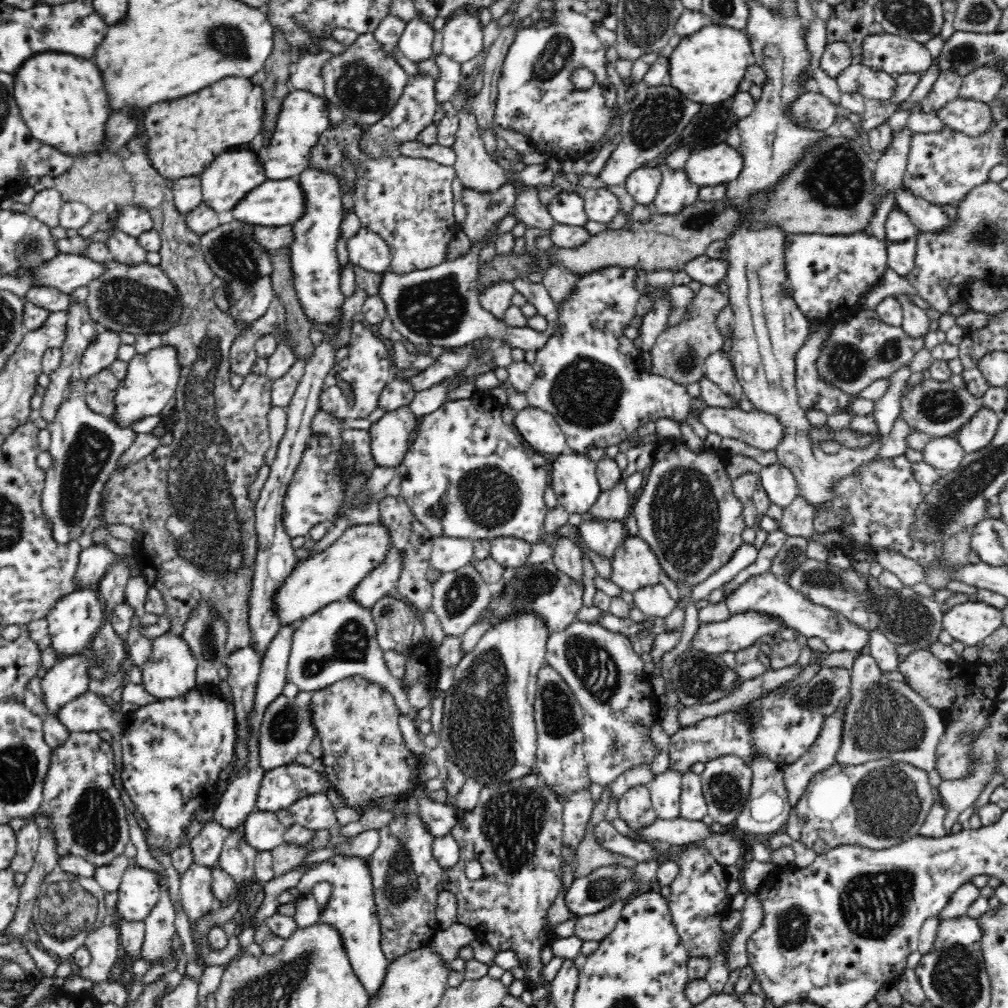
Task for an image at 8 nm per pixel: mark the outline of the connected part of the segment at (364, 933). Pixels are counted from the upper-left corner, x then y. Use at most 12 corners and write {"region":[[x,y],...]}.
{"region":[[368,857],[322,861],[300,894],[332,886],[320,921],[342,935],[354,973],[374,996],[389,966]]}

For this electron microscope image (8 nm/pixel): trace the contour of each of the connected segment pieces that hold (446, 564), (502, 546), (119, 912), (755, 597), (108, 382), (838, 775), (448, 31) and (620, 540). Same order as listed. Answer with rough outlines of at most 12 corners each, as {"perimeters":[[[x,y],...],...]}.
{"perimeters":[[[436,537],[431,567],[452,572],[474,559],[473,542]],[[512,537],[492,539],[489,557],[506,570],[526,565],[531,544]],[[130,864],[111,915],[144,921],[156,907],[160,876]],[[770,571],[725,599],[732,615],[777,616],[829,652],[867,651],[869,630],[808,601]],[[108,368],[85,380],[97,418],[116,418],[119,380]],[[834,763],[782,830],[817,855],[890,848],[937,799],[928,771]],[[474,13],[443,27],[442,53],[462,65],[483,52]],[[577,521],[596,555],[612,560],[628,537],[624,521]]]}

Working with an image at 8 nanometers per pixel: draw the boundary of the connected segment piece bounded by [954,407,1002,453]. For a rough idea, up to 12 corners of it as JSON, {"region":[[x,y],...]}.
{"region":[[980,408],[954,436],[966,453],[991,444],[1001,418]]}

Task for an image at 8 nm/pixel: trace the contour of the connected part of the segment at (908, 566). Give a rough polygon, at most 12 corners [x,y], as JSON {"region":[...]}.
{"region":[[880,550],[872,553],[884,569],[902,586],[924,581],[925,568],[914,560]]}

